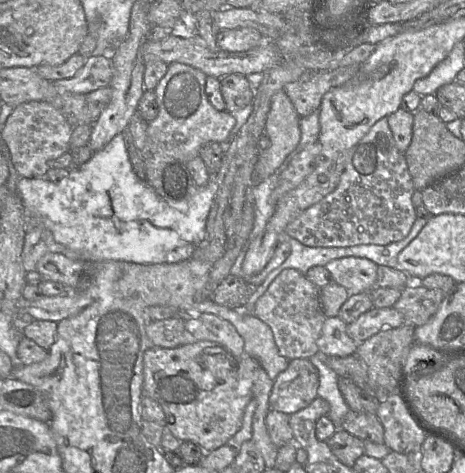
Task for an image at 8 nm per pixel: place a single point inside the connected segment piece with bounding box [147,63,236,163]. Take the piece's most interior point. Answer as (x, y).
(186, 121)

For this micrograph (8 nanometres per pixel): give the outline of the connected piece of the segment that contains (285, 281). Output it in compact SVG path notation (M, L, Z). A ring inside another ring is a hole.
M283 270L256 301L253 315L271 328L280 354L288 360L309 359L319 353L317 340L327 317L320 302L320 288L300 271Z

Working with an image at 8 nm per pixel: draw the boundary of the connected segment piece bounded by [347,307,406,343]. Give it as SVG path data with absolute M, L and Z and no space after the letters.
M394 307L372 308L353 323L347 333L357 343L362 343L378 332L398 328L406 323L404 316Z

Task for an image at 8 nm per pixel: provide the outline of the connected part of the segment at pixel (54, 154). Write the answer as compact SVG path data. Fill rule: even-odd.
M31 101L18 105L1 131L1 137L11 162L20 175L27 179L45 178L50 162L70 151L73 128L65 117L46 102Z

